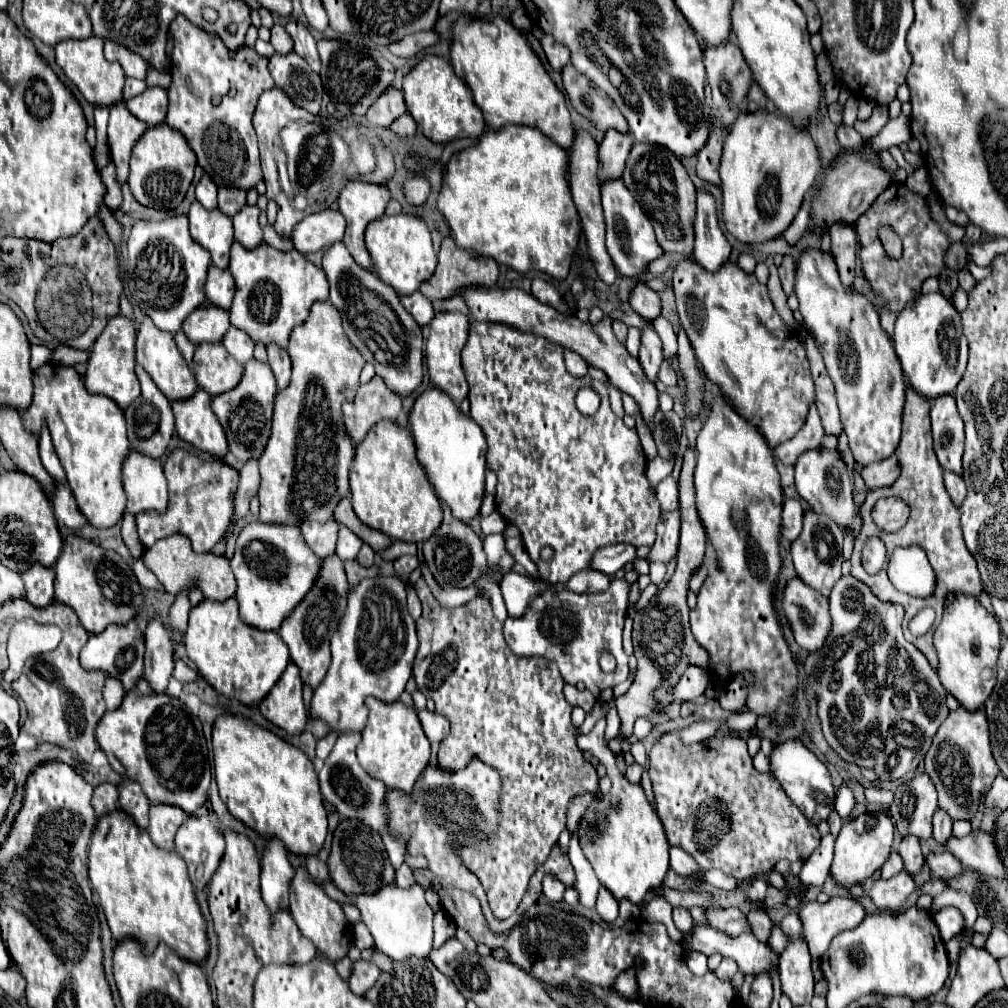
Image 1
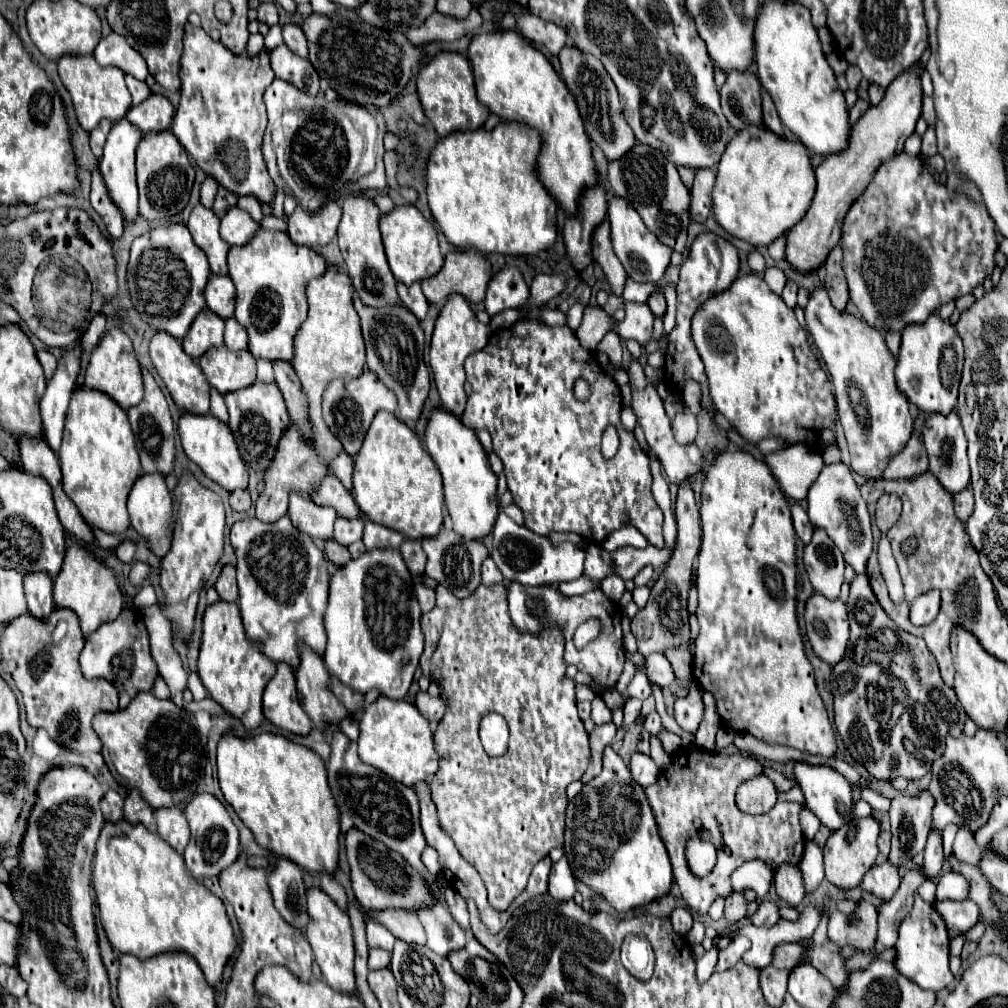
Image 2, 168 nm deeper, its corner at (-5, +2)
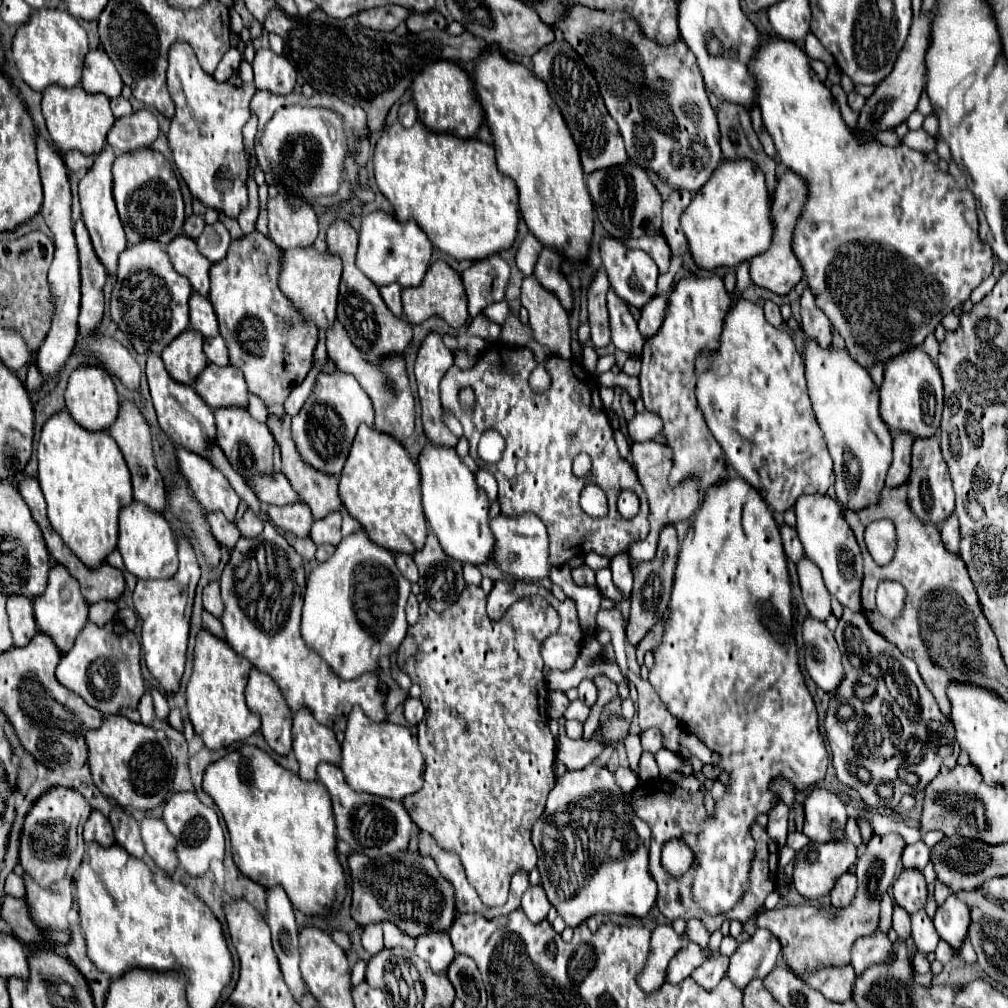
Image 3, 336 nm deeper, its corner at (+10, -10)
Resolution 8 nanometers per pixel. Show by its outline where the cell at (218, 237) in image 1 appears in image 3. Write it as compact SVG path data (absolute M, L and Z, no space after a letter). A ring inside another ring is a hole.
M179 234L169 242L167 254L179 274L189 278L193 290L201 296L209 296L209 268L211 262L199 254L197 242L187 234Z

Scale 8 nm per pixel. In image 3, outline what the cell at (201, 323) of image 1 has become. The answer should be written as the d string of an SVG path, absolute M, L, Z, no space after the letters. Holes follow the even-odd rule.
M187 328L163 350L161 358L173 380L181 384L193 384L197 374L201 374L201 370L207 366L203 342L205 338L201 332Z

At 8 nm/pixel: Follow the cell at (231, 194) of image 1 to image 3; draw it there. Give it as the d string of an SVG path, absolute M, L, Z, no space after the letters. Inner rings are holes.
M191 214L191 216L185 220L183 232L189 234L191 238L199 238L203 228L205 228L205 216L201 216L201 214Z

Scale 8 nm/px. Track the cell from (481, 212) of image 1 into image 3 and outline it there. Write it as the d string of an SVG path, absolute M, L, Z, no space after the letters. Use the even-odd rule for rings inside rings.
M399 122L385 126L375 146L373 170L379 190L395 208L399 222L415 220L427 234L433 248L453 256L455 260L483 260L503 250L513 248L519 226L519 192L517 186L497 170L495 150L477 138L457 138L451 134L433 134L415 122L411 128L403 128Z

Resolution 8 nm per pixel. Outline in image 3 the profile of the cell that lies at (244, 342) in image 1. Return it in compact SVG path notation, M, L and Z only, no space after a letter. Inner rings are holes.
M215 336L215 338L207 338L205 340L205 346L203 346L205 354L207 354L207 360L217 364L217 366L225 366L229 364L229 356L227 356L227 346L223 342L221 336Z

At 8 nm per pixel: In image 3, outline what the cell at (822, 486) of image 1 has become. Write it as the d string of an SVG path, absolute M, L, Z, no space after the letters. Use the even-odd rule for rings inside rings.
M803 494L801 498L797 498L795 516L797 516L795 528L805 548L805 556L821 568L827 590L845 608L861 610L859 592L861 592L861 578L863 578L863 560L861 560L857 540L841 514L841 506L837 504L837 500L827 494Z

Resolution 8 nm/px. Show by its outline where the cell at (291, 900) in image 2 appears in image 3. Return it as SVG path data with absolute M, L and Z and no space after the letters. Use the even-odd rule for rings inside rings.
M273 886L267 890L267 916L265 916L271 936L273 948L281 962L281 970L285 974L285 982L293 996L301 1000L305 992L305 984L299 972L299 946L297 946L297 922L293 914L291 900L287 898L281 886Z

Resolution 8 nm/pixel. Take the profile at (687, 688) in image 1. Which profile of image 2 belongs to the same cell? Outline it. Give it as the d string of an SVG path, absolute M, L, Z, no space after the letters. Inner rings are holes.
M636 672L636 674L632 676L632 680L630 680L628 686L630 686L630 688L626 688L626 690L622 692L622 700L624 700L624 702L628 702L628 690L630 690L630 696L632 696L632 698L640 698L640 700L648 698L650 692L652 692L652 688L650 688L650 684L644 680L644 674L642 674L642 672Z

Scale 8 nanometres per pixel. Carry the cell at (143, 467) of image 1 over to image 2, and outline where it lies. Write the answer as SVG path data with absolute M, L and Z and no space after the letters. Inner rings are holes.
M144 474L142 478L138 478L130 490L128 496L128 512L130 512L130 520L132 520L132 528L148 542L148 550L162 558L170 552L172 540L172 520L174 520L174 508L172 508L172 496L166 488L166 482L160 474Z

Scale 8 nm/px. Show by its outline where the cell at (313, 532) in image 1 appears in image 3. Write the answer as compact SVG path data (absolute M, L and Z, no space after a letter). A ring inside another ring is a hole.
M305 502L293 506L269 506L267 514L279 530L291 532L297 538L309 538L313 514L309 512L309 506L305 506Z

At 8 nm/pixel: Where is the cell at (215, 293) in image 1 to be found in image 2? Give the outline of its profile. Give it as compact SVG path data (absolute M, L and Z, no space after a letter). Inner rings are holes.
M212 274L208 284L206 284L206 290L204 290L204 296L206 296L206 306L218 314L220 318L230 318L234 314L234 298L236 298L236 290L232 286L232 280L228 276L216 276Z

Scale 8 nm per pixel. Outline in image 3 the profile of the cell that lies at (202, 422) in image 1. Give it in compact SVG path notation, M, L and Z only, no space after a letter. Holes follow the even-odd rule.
M177 448L175 450L179 470L187 480L193 496L207 512L223 512L227 520L233 520L239 506L239 496L231 488L229 480L211 466L211 462L195 452Z

